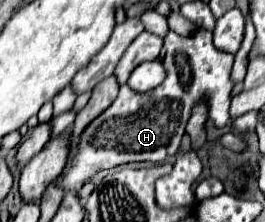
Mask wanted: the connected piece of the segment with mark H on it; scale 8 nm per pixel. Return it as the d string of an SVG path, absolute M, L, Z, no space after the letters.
M195 29L191 35L179 35L175 31L169 31L165 35L165 43L161 49L161 63L167 71L167 77L161 85L157 85L151 91L145 93L137 93L133 89L129 89L127 85L121 85L117 99L111 103L111 107L107 107L99 117L95 117L79 135L77 143L73 133L69 135L69 159L67 165L61 173L61 177L55 181L55 185L63 191L79 191L81 185L93 177L97 171L101 169L111 169L115 165L121 163L133 163L133 161L153 161L153 163L161 163L167 157L171 157L173 153L177 153L179 149L179 141L183 137L191 111L195 105L199 105L203 99L207 103L207 119L211 119L215 123L215 127L225 127L229 123L229 101L231 101L231 89L233 83L229 79L231 73L231 65L233 65L233 55L227 51L221 51L213 45L213 37L211 31L207 29Z

